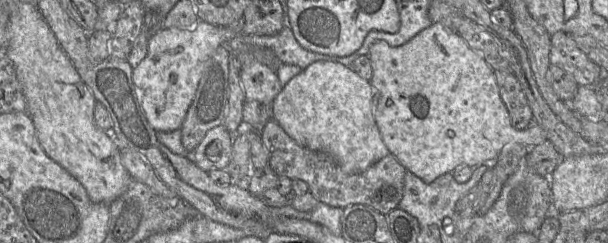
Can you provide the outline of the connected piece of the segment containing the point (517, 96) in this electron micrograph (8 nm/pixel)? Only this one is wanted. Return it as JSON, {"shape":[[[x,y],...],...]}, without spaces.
{"shape":[[[494,71],[500,96],[508,109],[511,124],[516,130],[524,130],[533,124],[533,113],[513,72]]]}

